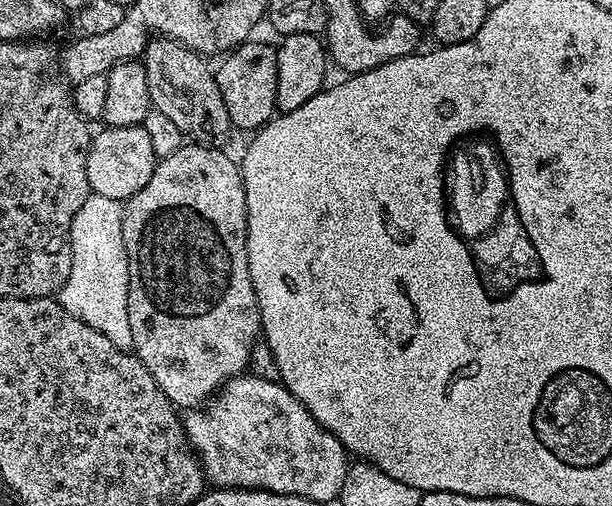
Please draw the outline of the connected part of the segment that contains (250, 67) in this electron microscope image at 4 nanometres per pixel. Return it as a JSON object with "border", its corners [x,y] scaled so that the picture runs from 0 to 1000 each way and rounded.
{"border":[[[405,81],[391,87],[363,119],[358,140],[350,142],[355,168],[361,176],[361,192],[368,200],[368,215],[374,215],[379,253],[391,251],[402,263],[431,251],[451,225],[453,213],[453,113],[451,95],[436,85]]]}

